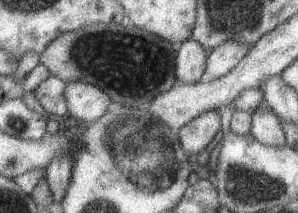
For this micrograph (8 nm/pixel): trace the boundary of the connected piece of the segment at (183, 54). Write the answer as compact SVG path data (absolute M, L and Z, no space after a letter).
M194 38L185 41L177 50L177 79L185 84L207 80L206 64L210 50Z

